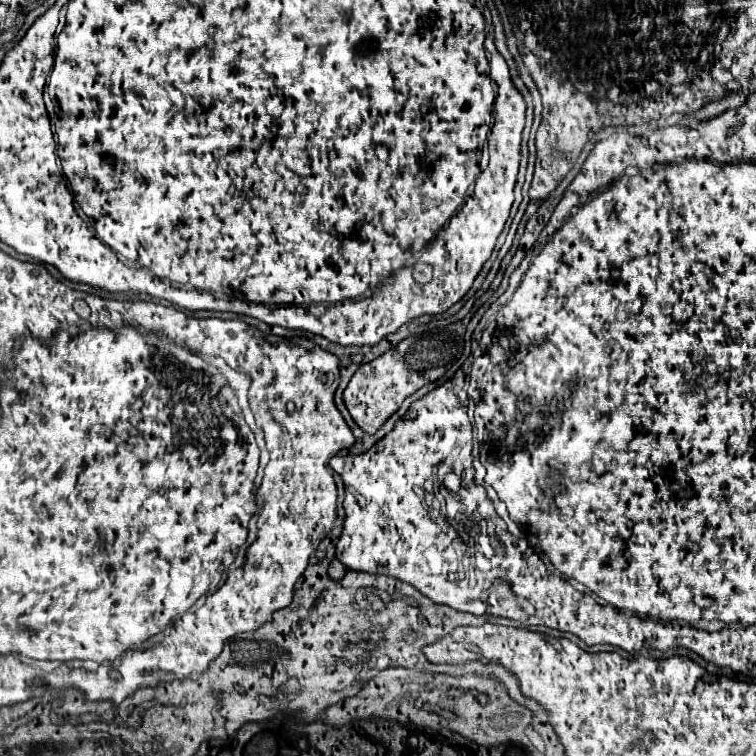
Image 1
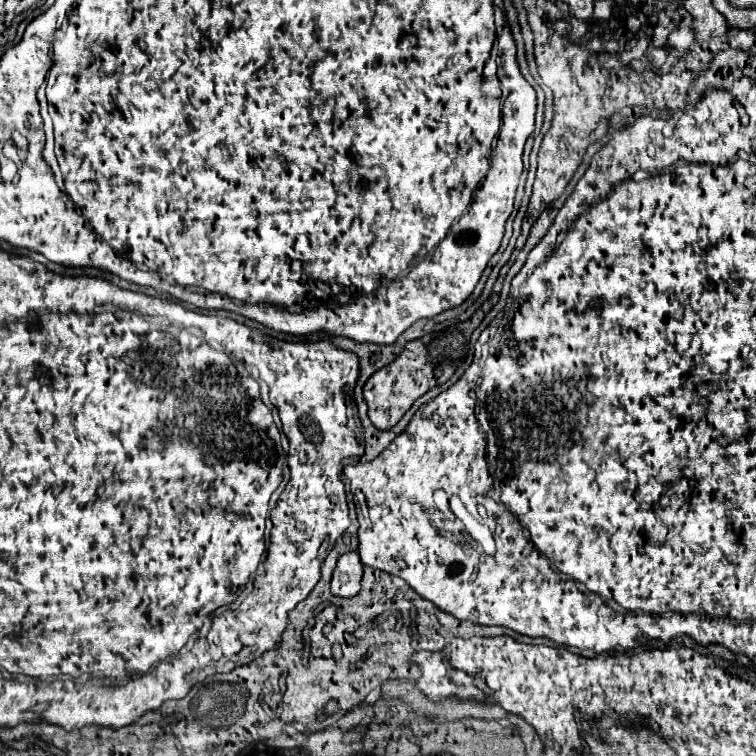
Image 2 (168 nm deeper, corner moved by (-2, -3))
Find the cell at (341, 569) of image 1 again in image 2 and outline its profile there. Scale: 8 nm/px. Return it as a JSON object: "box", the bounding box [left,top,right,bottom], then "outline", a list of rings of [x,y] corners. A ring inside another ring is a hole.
{"box":[331,552,363,598],"outline":[[[347,552],[337,560],[333,578],[331,578],[331,592],[341,598],[351,598],[359,592],[359,582],[363,576],[363,566],[359,562],[357,552]]]}

